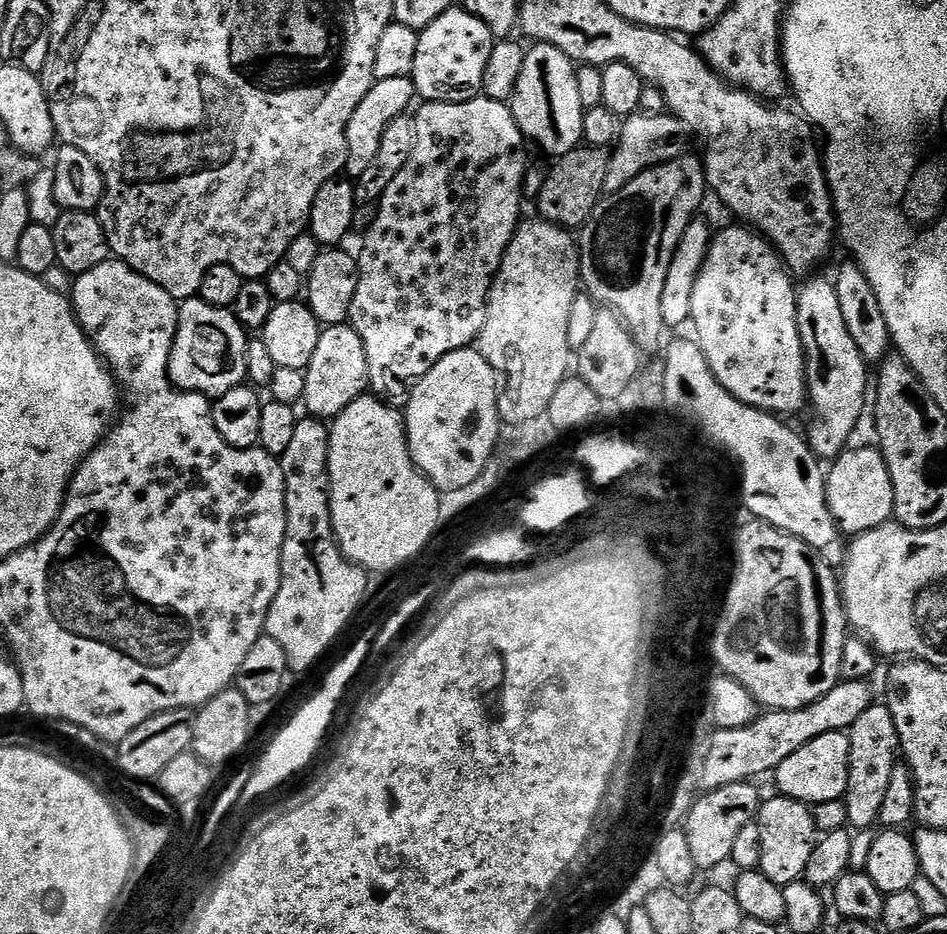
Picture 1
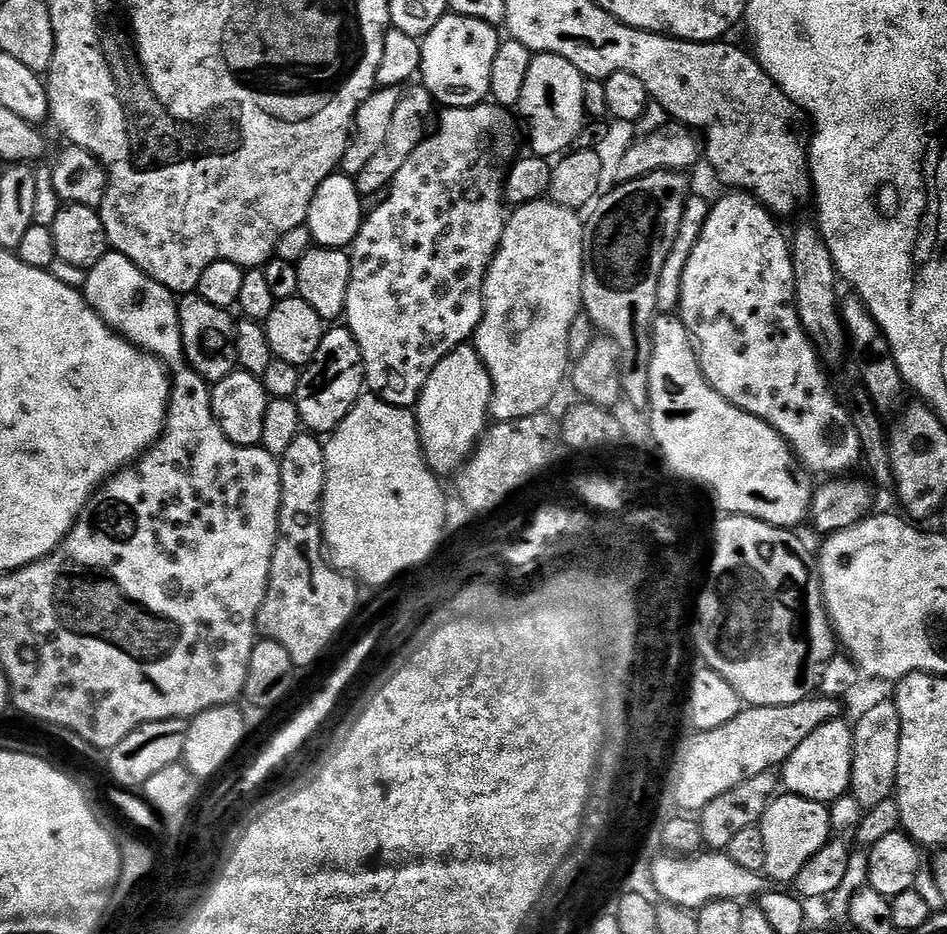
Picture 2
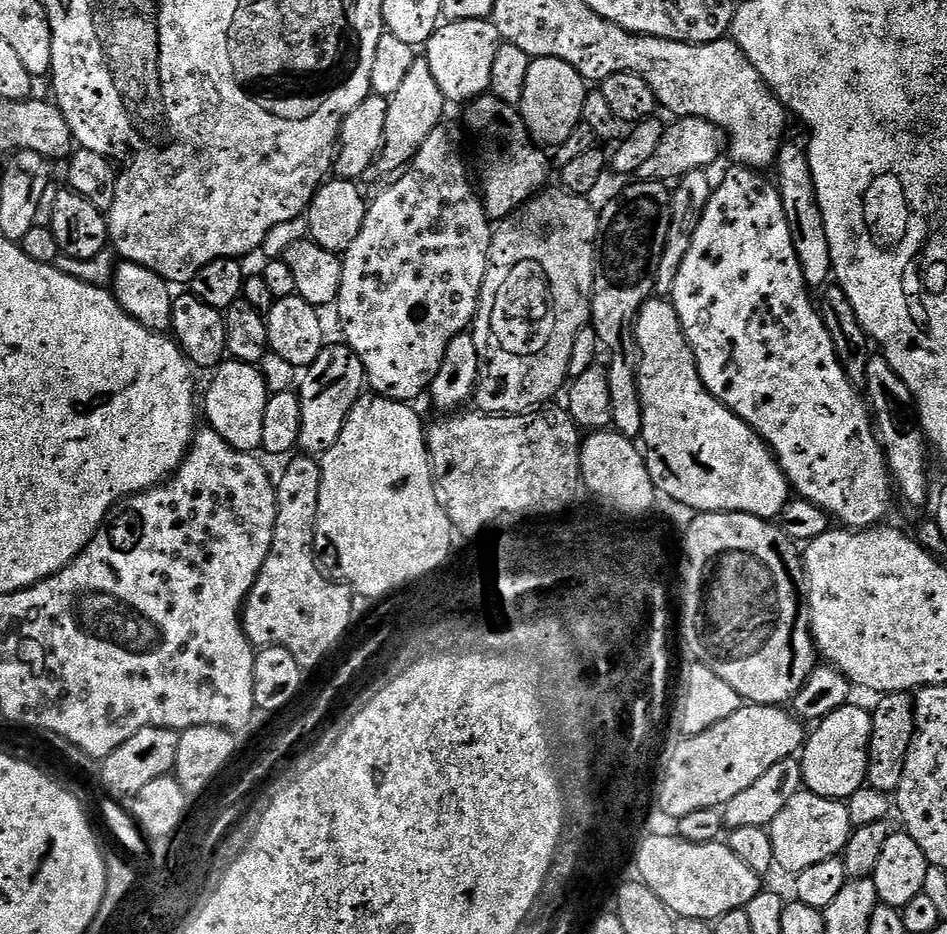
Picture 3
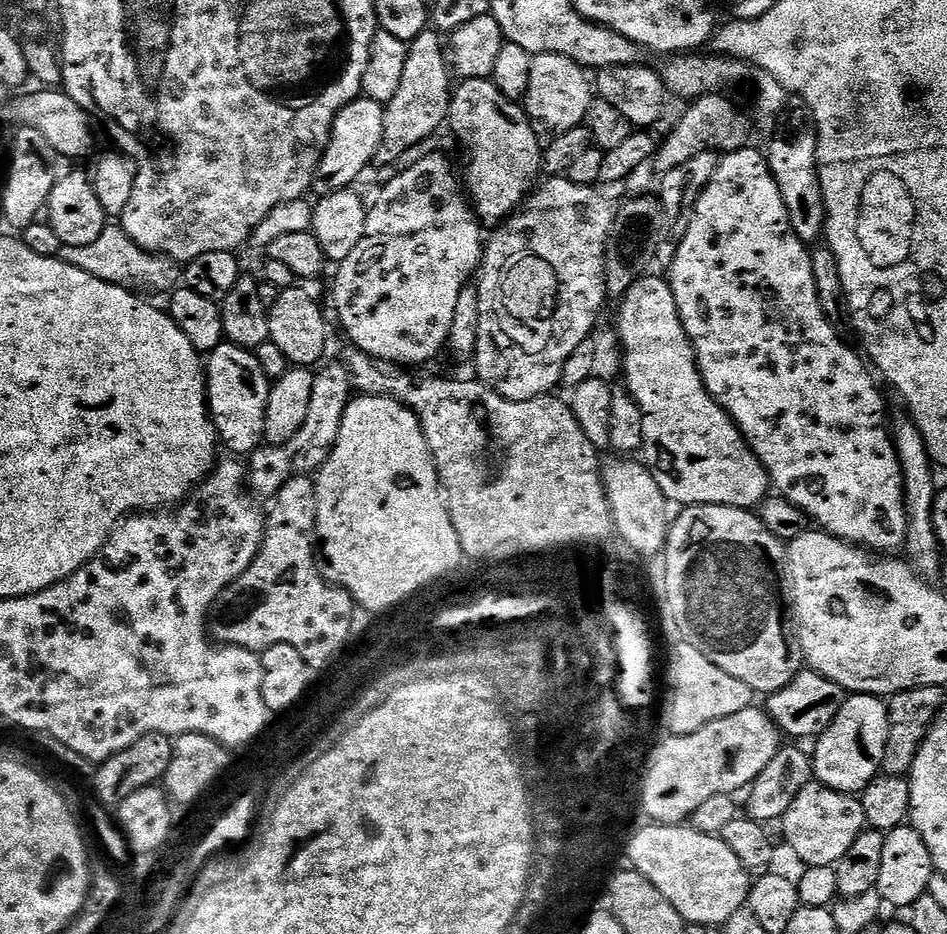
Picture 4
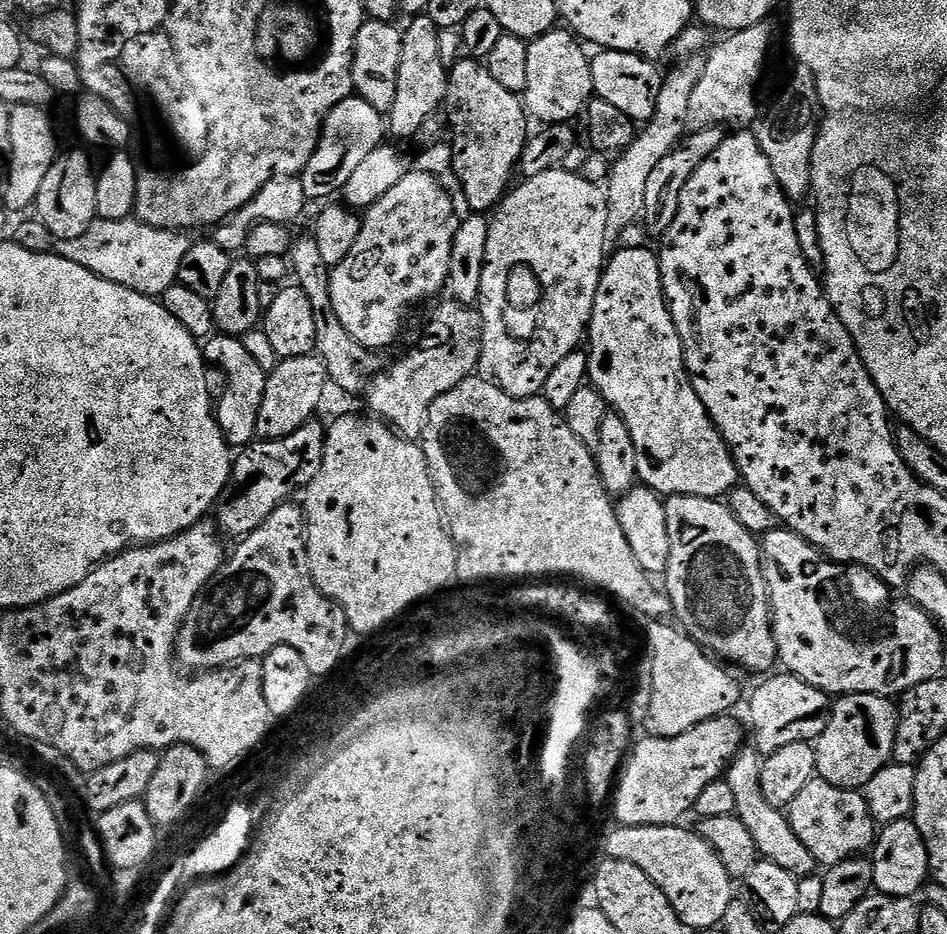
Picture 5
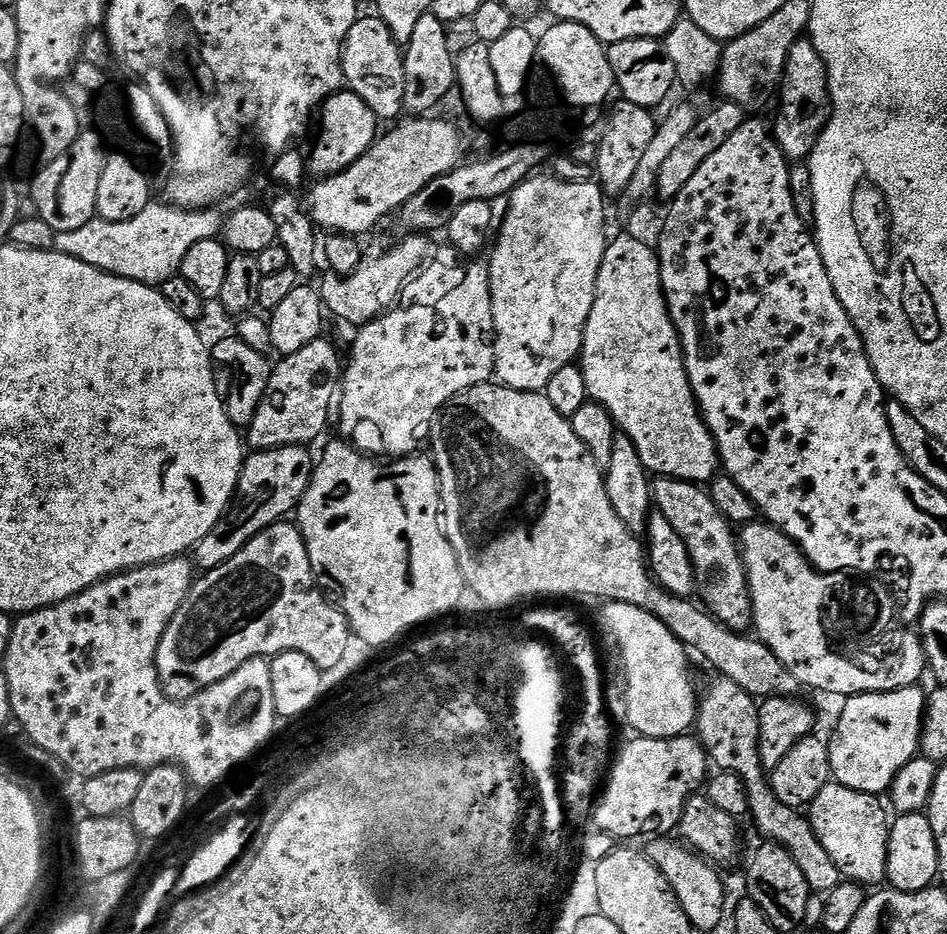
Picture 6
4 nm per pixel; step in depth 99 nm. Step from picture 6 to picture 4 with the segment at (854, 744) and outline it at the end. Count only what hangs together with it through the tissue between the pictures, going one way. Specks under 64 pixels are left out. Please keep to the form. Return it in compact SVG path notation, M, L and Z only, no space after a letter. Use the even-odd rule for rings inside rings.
M852 694L845 699L842 710L838 710L838 718L830 722L830 726L815 741L816 752L811 753L812 770L815 779L830 790L859 794L864 787L881 771L880 762L886 746L888 733L888 706L881 697Z

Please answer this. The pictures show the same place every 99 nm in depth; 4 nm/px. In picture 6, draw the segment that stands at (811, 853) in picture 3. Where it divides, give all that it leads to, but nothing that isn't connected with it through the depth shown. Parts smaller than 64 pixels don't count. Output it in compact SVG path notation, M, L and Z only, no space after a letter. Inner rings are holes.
M830 782L826 786L822 786L822 791L819 792L818 798L814 798L814 802L809 804L806 809L808 821L812 824L812 829L818 838L818 842L822 842L823 848L826 849L826 854L830 854L830 859L834 862L834 866L838 866L840 875L845 881L855 882L865 886L880 883L880 885L883 885L885 883L888 875L888 829L890 827L890 815L888 816L889 809L886 807L886 804L886 809L884 809L884 804L882 801L883 799L881 799L880 796L866 794L865 792L859 792L858 790L850 790L850 786L842 786L841 784Z

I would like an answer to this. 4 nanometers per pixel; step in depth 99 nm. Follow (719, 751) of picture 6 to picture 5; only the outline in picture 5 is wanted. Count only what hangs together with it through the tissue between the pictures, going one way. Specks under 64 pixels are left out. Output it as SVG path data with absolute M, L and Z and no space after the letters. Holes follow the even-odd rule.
M752 746L741 750L736 755L736 759L728 765L726 779L730 790L734 793L735 816L745 824L746 830L750 830L750 835L754 838L754 846L758 846L763 859L777 861L797 878L817 875L818 865L814 854L810 854L810 850L804 845L802 838L788 821L787 815L781 809L773 806L768 800L767 794L764 793L763 765L764 760L761 753Z

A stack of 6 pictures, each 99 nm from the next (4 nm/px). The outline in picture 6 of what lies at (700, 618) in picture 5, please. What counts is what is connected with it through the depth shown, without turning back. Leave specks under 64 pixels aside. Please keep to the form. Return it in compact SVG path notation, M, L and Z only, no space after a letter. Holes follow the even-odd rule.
M669 476L659 477L652 485L652 499L657 512L663 512L664 516L674 526L678 538L686 542L686 550L692 559L692 565L696 571L696 587L698 596L701 596L703 607L715 618L732 628L736 632L743 633L744 628L753 623L752 614L752 591L748 588L748 571L744 569L744 558L740 551L737 533L733 525L714 506L714 502L709 498L707 491L701 485L691 484L685 480L675 480Z

